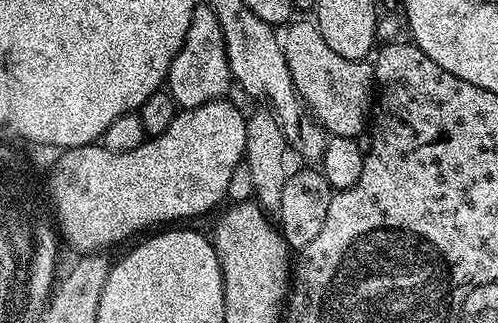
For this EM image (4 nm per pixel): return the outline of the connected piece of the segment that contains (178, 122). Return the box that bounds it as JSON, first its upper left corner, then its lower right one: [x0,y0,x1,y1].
[51,98,247,254]

